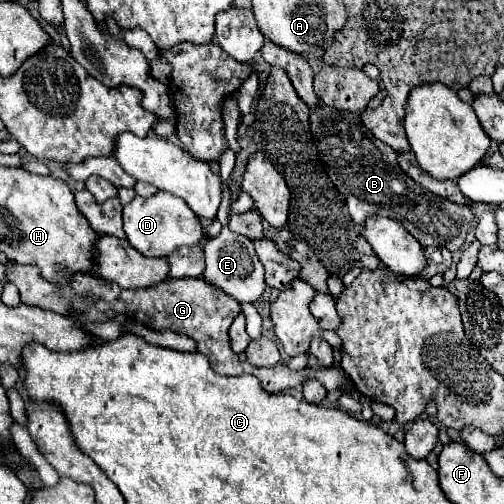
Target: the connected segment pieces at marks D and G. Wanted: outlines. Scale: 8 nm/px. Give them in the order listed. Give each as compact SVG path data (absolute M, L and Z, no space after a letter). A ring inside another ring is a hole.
M156 192L150 198L134 196L134 200L130 200L124 206L124 232L126 232L126 238L140 254L150 256L150 258L170 256L180 246L200 244L202 238L204 238L202 230L204 230L202 222L192 212L192 208L188 208L188 204L184 200L180 200L172 194L166 194L166 192Z
M16 264L12 270L8 270L8 280L14 282L20 290L20 298L24 304L38 306L42 310L52 310L58 314L68 314L68 310L74 306L82 314L86 322L100 322L114 318L118 314L124 314L132 322L144 324L154 330L166 330L170 328L176 334L186 334L196 340L198 352L208 356L210 366L214 372L224 376L240 376L240 374L254 374L264 390L268 392L280 392L290 390L302 384L306 370L292 372L284 362L278 362L272 368L258 368L248 362L238 360L238 354L230 348L228 328L234 322L234 318L240 314L240 304L232 300L224 292L216 292L216 288L206 286L202 278L180 278L180 280L164 280L160 284L154 284L154 288L140 288L140 290L124 290L116 282L104 280L96 274L88 272L76 272L72 278L68 278L68 284L54 284L40 276L40 270L32 264L22 266Z

